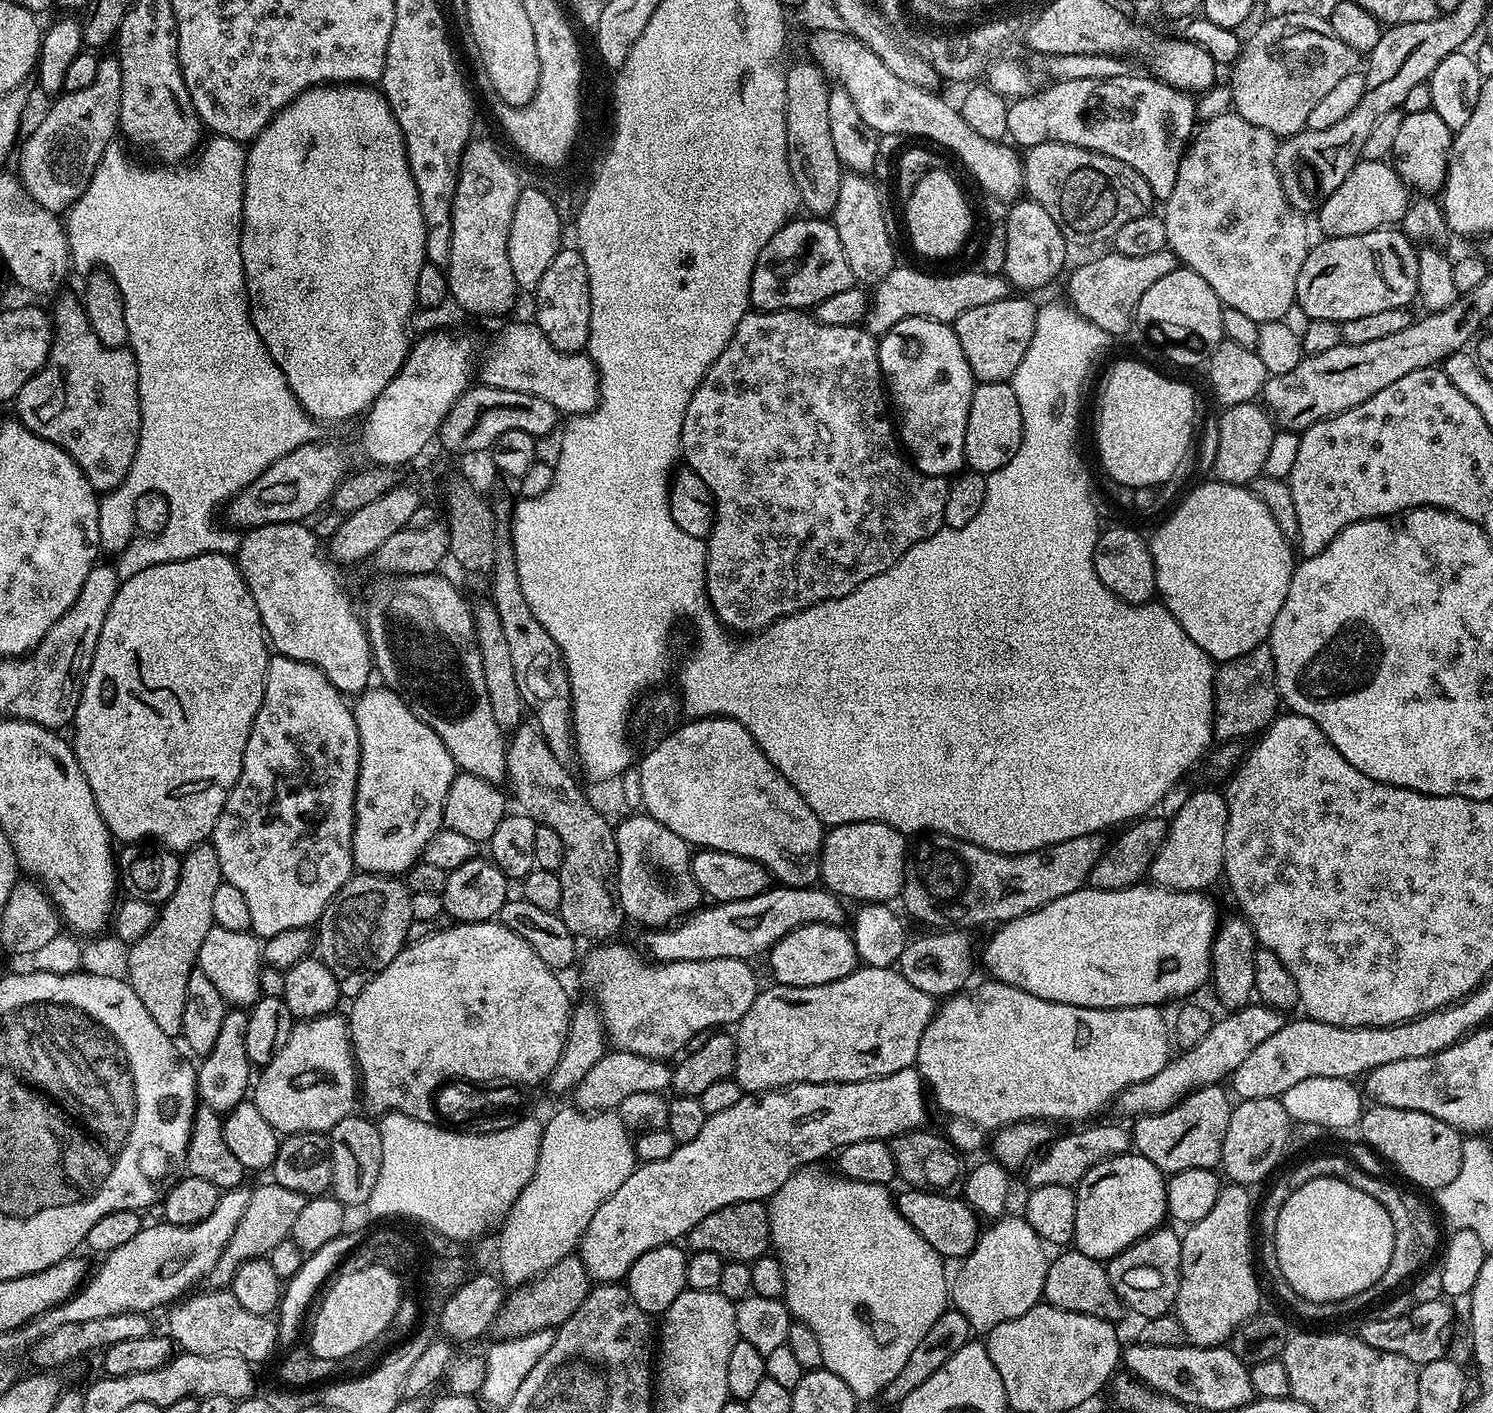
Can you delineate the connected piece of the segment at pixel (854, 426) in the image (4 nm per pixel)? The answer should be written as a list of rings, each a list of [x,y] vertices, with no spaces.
[[[799,308],[777,312],[749,310],[742,322],[738,322],[738,330],[734,330],[734,338],[730,338],[726,350],[722,350],[710,370],[706,370],[702,382],[690,398],[690,406],[686,406],[680,451],[683,463],[693,468],[702,482],[706,482],[712,495],[716,517],[712,523],[712,533],[706,541],[706,590],[716,619],[732,634],[755,634],[783,616],[800,612],[823,600],[850,594],[859,584],[866,582],[866,578],[882,574],[894,566],[896,560],[901,560],[906,550],[945,527],[944,511],[949,481],[942,476],[922,474],[902,451],[886,403],[886,385],[880,374],[880,346],[877,337],[864,326],[826,326],[818,322],[815,315]]]

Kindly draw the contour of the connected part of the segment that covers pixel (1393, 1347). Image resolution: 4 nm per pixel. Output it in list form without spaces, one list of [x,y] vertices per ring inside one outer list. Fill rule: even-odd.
[[[1447,1299],[1434,1302],[1422,1302],[1422,1306],[1414,1306],[1406,1314],[1398,1314],[1398,1318],[1369,1318],[1358,1329],[1358,1335],[1366,1346],[1374,1346],[1374,1350],[1386,1350],[1390,1354],[1402,1354],[1402,1358],[1410,1358],[1414,1365],[1445,1359],[1448,1343],[1452,1340],[1452,1308]]]

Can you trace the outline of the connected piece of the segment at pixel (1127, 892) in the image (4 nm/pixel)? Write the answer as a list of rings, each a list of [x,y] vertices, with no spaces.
[[[1144,882],[1135,884],[1133,888],[1123,888],[1117,892],[1103,892],[1097,888],[1085,886],[1074,894],[1066,894],[1066,898],[1058,898],[1024,916],[1003,921],[993,931],[997,932],[984,944],[984,964],[988,967],[987,975],[991,979],[1000,980],[1003,984],[1020,988],[1024,992],[1034,994],[1038,998],[1046,998],[1050,1002],[1062,1002],[1083,1008],[1133,1008],[1143,1004],[1164,1006],[1167,1000],[1180,1002],[1191,997],[1188,996],[1191,992],[1196,992],[1204,983],[1209,983],[1212,970],[1212,943],[1216,937],[1217,927],[1216,904],[1204,892],[1175,892],[1169,888],[1149,886]]]

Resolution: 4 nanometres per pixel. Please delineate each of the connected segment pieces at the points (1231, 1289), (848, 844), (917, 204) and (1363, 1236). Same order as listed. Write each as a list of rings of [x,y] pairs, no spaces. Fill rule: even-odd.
[[[1229,1183],[1221,1187],[1218,1202],[1214,1202],[1210,1214],[1206,1214],[1206,1218],[1198,1222],[1187,1225],[1180,1241],[1182,1262],[1174,1315],[1178,1322],[1182,1322],[1187,1343],[1197,1344],[1200,1348],[1215,1348],[1231,1341],[1237,1326],[1257,1315],[1262,1308],[1260,1284],[1256,1281],[1257,1265],[1254,1263],[1254,1204],[1252,1208],[1248,1192],[1249,1189],[1242,1184]]]
[[[854,822],[853,824],[837,824],[829,827],[824,833],[822,850],[820,851],[820,880],[829,892],[836,893],[845,901],[882,904],[892,902],[900,895],[900,887],[904,881],[904,862],[906,859],[905,833],[894,830],[882,822]]]
[[[943,167],[925,174],[906,199],[904,224],[912,244],[924,256],[952,256],[968,240],[972,212],[960,184]]]
[[[1323,1176],[1306,1182],[1306,1186],[1298,1186],[1286,1198],[1276,1223],[1276,1257],[1278,1266],[1290,1282],[1292,1289],[1302,1298],[1314,1302],[1334,1302],[1348,1298],[1352,1294],[1362,1294],[1390,1266],[1390,1258],[1394,1250],[1394,1226],[1390,1222],[1390,1214],[1370,1194],[1342,1182],[1337,1176]]]

